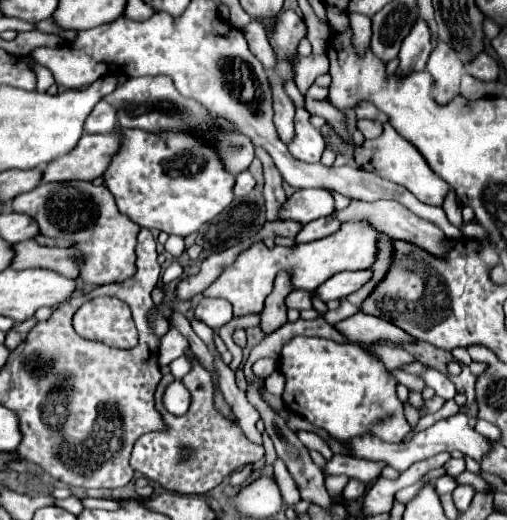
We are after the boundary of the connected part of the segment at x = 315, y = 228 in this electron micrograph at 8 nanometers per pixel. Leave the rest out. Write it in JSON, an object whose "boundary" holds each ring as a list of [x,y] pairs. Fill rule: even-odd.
{"boundary":[[[327,216],[327,218],[319,218],[315,222],[309,222],[301,228],[301,232],[295,236],[295,242],[303,244],[303,242],[313,242],[313,240],[321,240],[325,236],[335,234],[341,228],[341,222],[335,216]]]}

